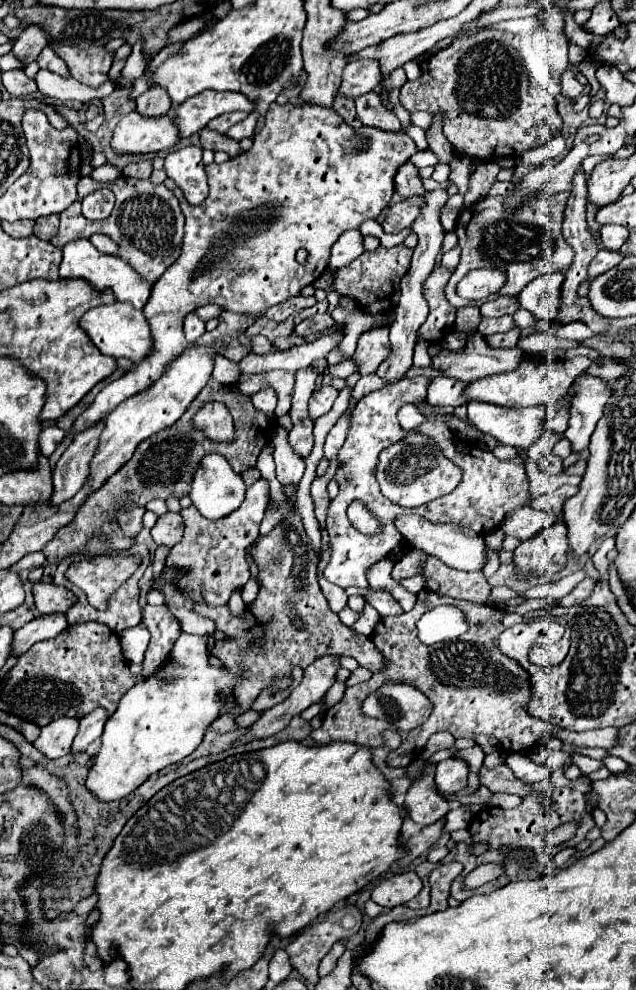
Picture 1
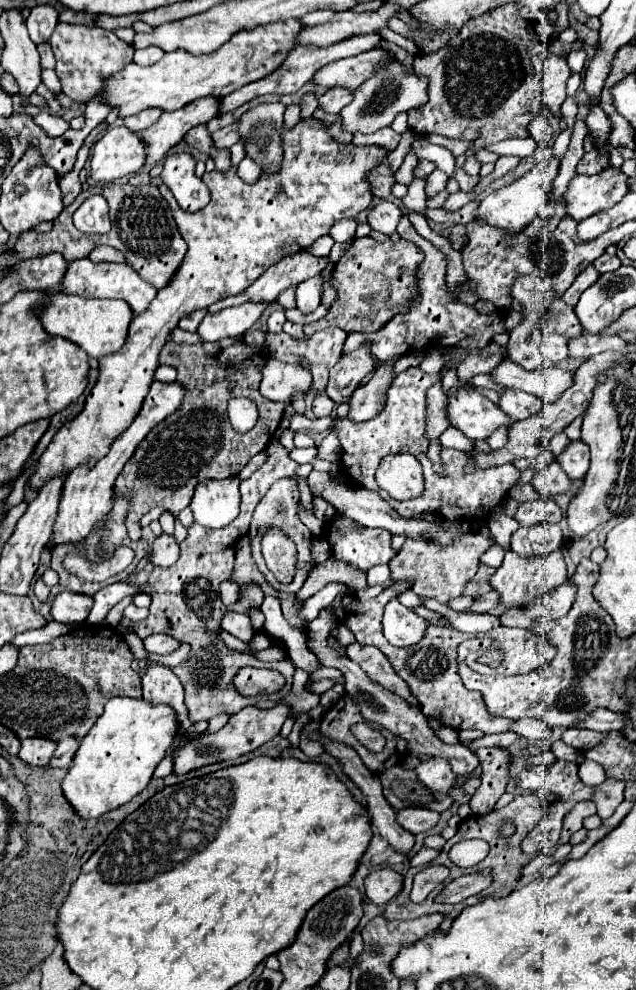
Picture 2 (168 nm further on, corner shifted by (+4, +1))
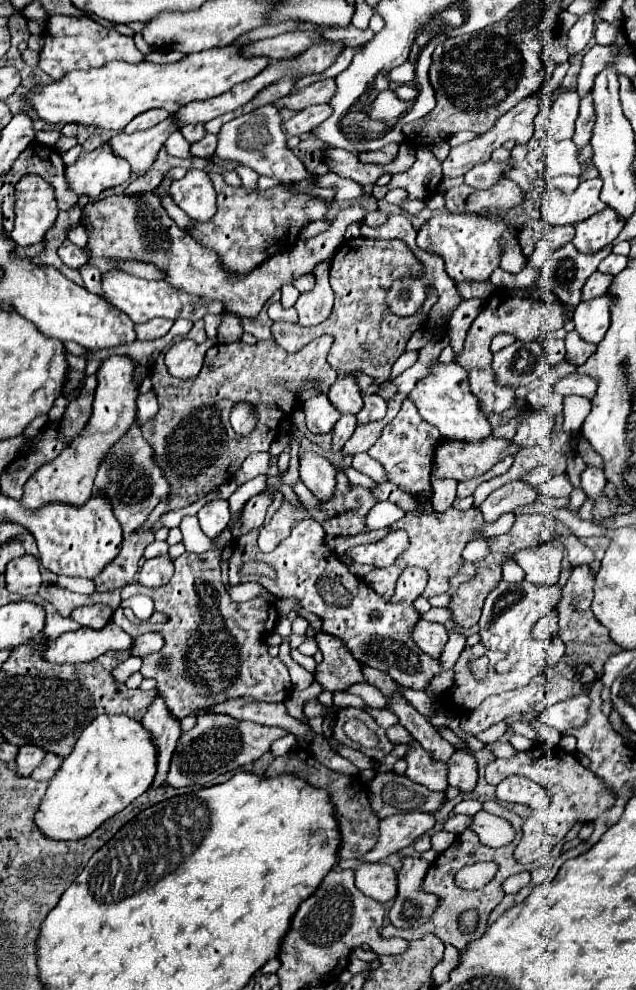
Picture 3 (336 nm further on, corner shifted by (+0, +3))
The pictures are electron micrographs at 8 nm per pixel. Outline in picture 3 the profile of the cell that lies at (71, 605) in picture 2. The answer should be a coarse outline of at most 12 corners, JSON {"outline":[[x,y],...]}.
{"outline":[[108,605],[76,607],[70,617],[82,627],[102,629],[112,615]]}

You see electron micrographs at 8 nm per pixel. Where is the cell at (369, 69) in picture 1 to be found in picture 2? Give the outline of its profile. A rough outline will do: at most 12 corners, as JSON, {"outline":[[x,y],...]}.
{"outline":[[344,89],[326,91],[318,107],[326,113],[340,113],[350,103]]}

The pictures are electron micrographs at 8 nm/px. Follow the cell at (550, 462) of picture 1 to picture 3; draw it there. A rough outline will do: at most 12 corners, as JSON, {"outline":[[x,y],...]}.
{"outline":[[566,473],[554,475],[540,495],[570,497],[574,485]]}

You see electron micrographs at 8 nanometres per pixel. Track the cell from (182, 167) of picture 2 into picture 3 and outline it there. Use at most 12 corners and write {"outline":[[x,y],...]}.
{"outline":[[202,169],[172,181],[170,193],[192,219],[216,213],[216,191]]}

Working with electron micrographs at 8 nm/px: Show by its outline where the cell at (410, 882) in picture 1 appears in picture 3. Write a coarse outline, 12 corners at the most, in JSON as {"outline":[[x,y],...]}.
{"outline":[[340,859],[334,868],[356,873],[356,887],[386,903],[398,877],[386,863]]}

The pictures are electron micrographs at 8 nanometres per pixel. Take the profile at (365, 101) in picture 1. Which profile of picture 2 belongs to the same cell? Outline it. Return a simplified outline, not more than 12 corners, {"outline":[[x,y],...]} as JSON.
{"outline":[[390,127],[374,135],[358,133],[352,139],[354,145],[376,145],[386,151],[394,151],[400,135]]}

